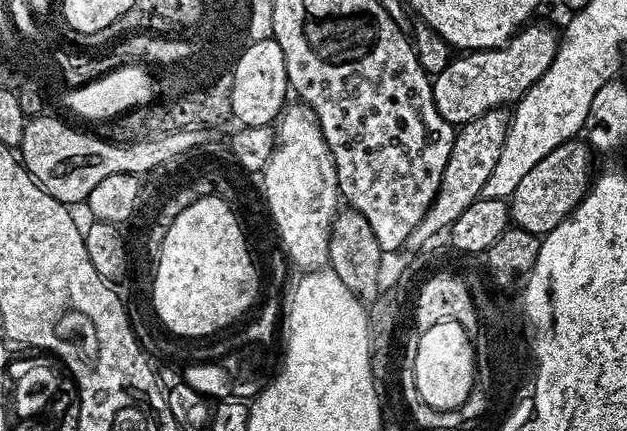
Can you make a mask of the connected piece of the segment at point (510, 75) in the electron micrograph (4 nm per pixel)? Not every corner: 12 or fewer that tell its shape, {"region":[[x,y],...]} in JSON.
{"region":[[550,25],[455,57],[434,104],[459,126],[517,103],[555,58]]}

